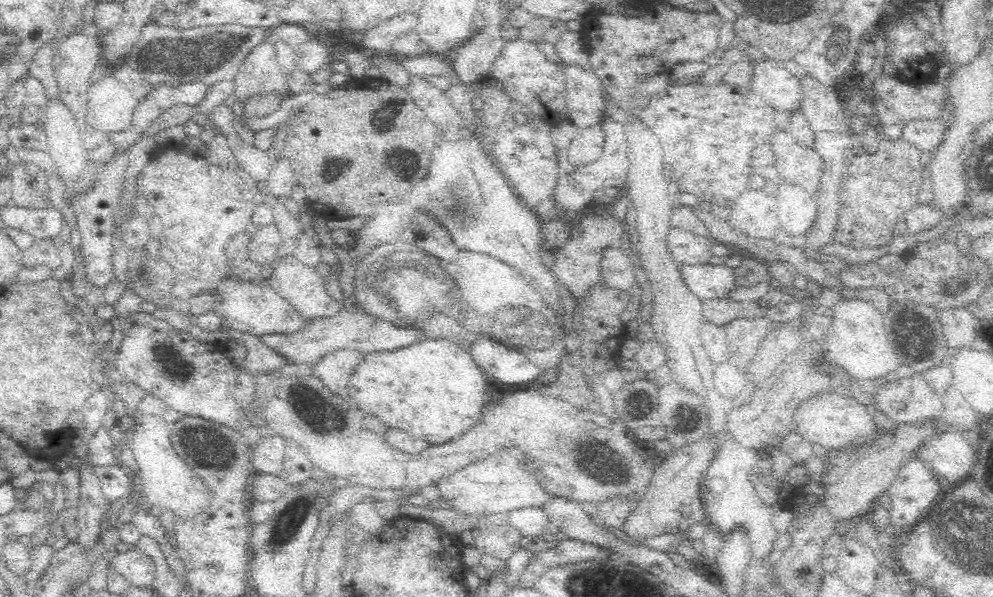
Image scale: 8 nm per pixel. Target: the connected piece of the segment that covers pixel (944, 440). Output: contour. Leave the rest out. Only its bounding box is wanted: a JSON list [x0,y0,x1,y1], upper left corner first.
[920,434,974,482]

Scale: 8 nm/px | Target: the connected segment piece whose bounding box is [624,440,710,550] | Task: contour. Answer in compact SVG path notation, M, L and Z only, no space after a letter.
M708 440L684 446L678 452L667 454L664 461L656 467L644 502L636 500L636 504L640 506L634 506L636 508L634 514L627 518L628 522L624 528L629 542L636 544L634 538L642 540L643 537L669 534L680 539L680 550L688 548L688 528L694 524L704 523L704 511L698 496L698 482L708 466L708 460L710 460Z

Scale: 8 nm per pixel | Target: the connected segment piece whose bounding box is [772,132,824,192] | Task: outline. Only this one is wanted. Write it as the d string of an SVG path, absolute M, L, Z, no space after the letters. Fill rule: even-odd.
M778 132L772 136L772 144L778 156L778 172L784 182L800 182L808 192L816 192L820 174L824 168L824 160L818 158L818 154L812 154L812 150L796 146L790 134Z

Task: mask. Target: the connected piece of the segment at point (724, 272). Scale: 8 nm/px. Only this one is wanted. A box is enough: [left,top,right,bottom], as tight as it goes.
[679,266,738,300]

